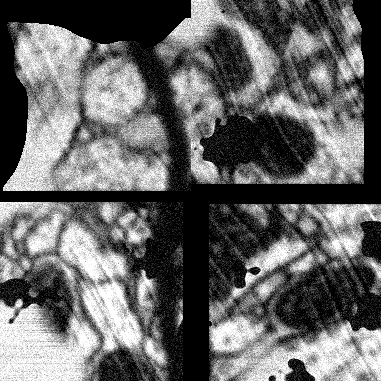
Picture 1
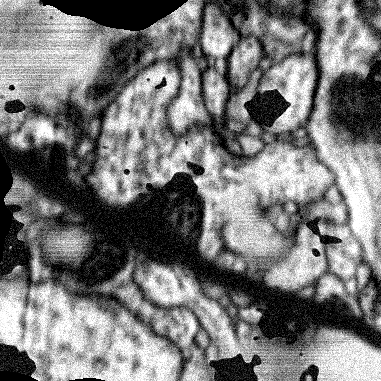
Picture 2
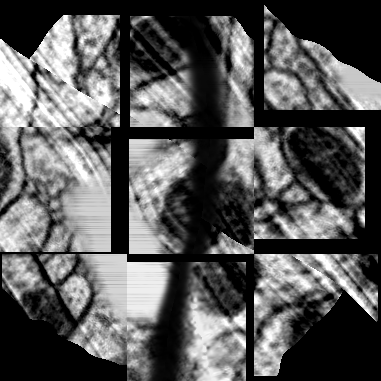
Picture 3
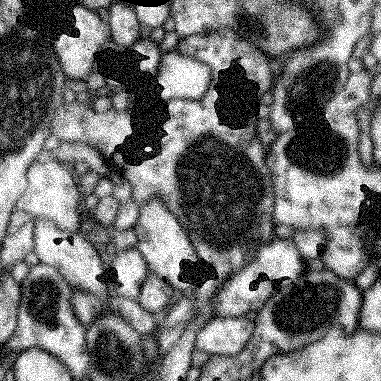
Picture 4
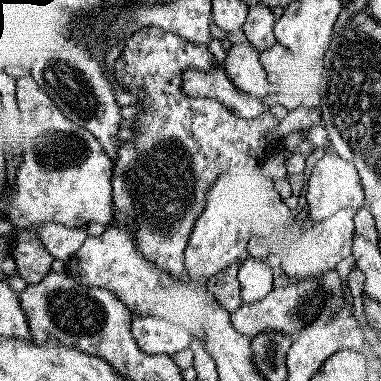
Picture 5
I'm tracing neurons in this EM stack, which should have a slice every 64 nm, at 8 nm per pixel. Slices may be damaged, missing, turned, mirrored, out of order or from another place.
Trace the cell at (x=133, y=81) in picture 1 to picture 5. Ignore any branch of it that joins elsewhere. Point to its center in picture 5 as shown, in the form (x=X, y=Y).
(x=304, y=30)

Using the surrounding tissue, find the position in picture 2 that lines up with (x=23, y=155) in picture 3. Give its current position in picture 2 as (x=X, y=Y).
(x=321, y=159)

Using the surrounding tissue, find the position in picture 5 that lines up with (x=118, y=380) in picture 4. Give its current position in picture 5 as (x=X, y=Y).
(x=262, y=380)

